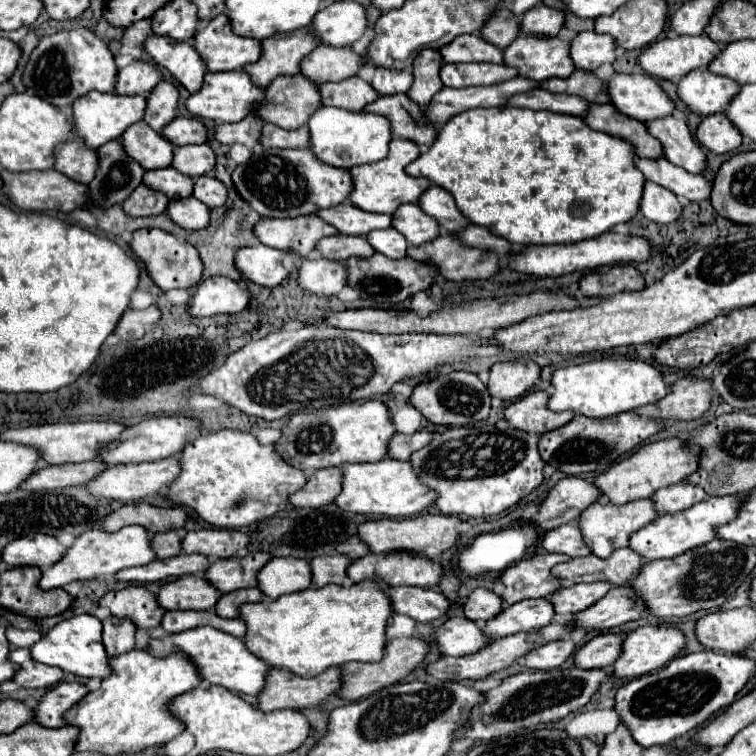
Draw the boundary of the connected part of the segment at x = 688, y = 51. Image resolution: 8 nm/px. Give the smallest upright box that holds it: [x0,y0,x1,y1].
[640,34,720,80]

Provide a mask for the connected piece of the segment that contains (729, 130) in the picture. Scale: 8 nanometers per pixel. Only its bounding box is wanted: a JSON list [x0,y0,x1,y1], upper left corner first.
[696,112,742,154]

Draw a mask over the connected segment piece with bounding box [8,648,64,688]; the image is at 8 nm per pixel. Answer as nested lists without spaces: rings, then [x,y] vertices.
[[[14,650],[8,654],[8,660],[18,664],[20,670],[14,674],[14,682],[22,688],[50,688],[58,684],[64,676],[62,670],[38,664],[30,658],[30,650]]]

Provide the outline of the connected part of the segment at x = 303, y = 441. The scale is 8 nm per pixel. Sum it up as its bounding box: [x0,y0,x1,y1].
[274,400,394,472]

